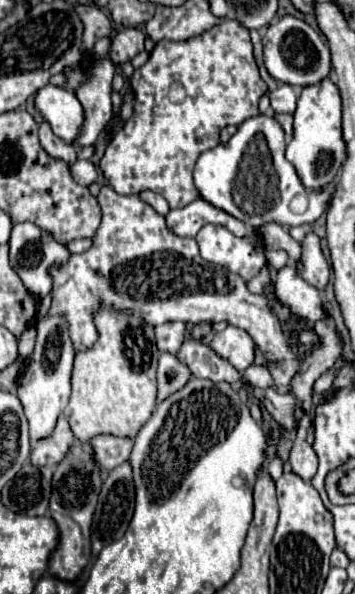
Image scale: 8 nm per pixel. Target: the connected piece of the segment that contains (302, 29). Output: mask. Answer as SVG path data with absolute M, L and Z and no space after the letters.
M282 17L276 19L274 23L270 23L264 39L264 59L266 59L266 69L268 73L278 79L284 81L288 85L314 85L320 79L328 77L330 73L330 49L328 45L322 41L322 37L318 33L314 33L310 29L310 25L298 17Z

